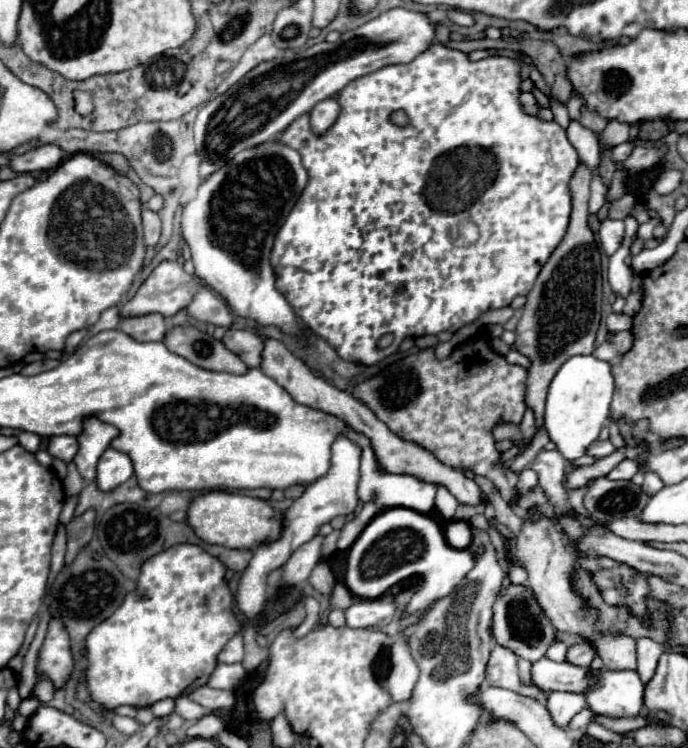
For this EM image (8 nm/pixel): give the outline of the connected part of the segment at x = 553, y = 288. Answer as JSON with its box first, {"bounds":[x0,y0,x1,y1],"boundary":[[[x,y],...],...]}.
{"bounds":[515,163,601,427],"boundary":[[[581,163],[571,181],[573,211],[569,229],[565,233],[565,239],[557,245],[549,261],[543,265],[531,293],[527,295],[523,315],[515,329],[517,351],[531,359],[531,367],[527,371],[529,375],[525,403],[535,411],[537,427],[543,425],[545,397],[551,379],[569,357],[593,353],[591,343],[595,343],[595,333],[601,319],[601,259],[593,231],[587,223],[591,177],[591,171]]]}

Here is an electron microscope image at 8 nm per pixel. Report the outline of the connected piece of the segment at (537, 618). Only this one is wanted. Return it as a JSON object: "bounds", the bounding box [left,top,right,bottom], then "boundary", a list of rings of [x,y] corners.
{"bounds":[493,585,553,661],"boundary":[[[509,585],[509,589],[501,591],[497,597],[497,605],[493,605],[493,635],[499,645],[513,649],[519,657],[529,661],[539,661],[545,657],[549,643],[553,641],[551,621],[545,617],[531,589],[525,585]]]}

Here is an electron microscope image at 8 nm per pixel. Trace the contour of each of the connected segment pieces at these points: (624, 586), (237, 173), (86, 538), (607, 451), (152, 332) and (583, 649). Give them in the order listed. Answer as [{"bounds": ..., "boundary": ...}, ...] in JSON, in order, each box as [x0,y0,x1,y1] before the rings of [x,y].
[{"bounds":[579,555,649,621],"boundary":[[[579,555],[579,561],[591,573],[591,579],[601,589],[601,595],[609,605],[627,605],[631,613],[647,621],[647,607],[643,599],[647,597],[649,587],[635,569],[617,565],[605,557]]]},{"bounds":[181,139,307,335],"boundary":[[[271,139],[243,149],[211,173],[199,185],[197,195],[183,207],[181,217],[181,231],[191,249],[195,275],[225,297],[235,315],[251,317],[261,325],[277,325],[287,335],[299,333],[301,319],[275,289],[271,251],[279,227],[285,223],[305,185],[307,171],[301,165],[299,151]]]},{"bounds":[65,509,95,563],"boundary":[[[89,509],[81,517],[73,517],[67,523],[67,555],[65,563],[73,561],[73,557],[79,553],[81,547],[85,547],[93,537],[93,525],[95,525],[95,511]]]},{"bounds":[589,439,615,459],"boundary":[[[597,439],[597,441],[589,447],[589,455],[593,455],[595,459],[603,459],[603,457],[611,455],[613,451],[615,451],[613,443],[611,443],[611,441],[601,441],[601,439]]]},{"bounds":[119,313,165,341],"boundary":[[[159,313],[139,315],[139,317],[123,317],[119,323],[123,333],[129,333],[135,341],[161,341],[165,337],[165,317]]]},{"bounds":[567,639,597,667],"boundary":[[[585,639],[577,645],[571,645],[567,651],[567,661],[573,665],[579,665],[579,667],[589,667],[595,657],[597,657],[597,649],[595,649],[593,641],[589,641],[589,639]]]}]

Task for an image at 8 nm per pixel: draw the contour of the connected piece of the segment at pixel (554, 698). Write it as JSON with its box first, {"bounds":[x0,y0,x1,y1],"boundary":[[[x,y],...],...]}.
{"bounds":[547,691,586,727],"boundary":[[[551,691],[547,701],[547,709],[553,721],[557,721],[557,725],[561,727],[567,727],[567,723],[586,705],[584,694],[569,693],[569,691]]]}

